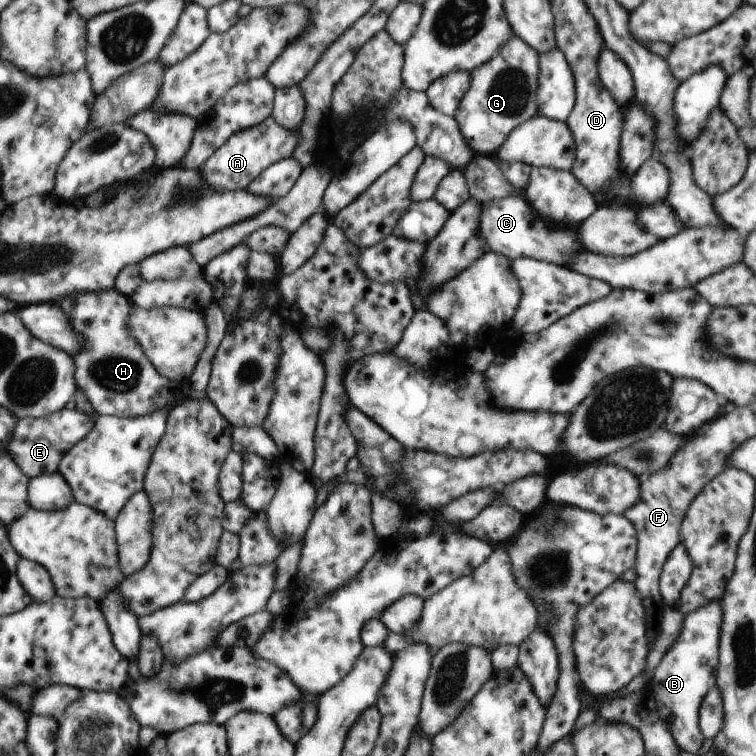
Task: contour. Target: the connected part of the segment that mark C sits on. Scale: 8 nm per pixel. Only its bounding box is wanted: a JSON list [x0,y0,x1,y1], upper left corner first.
[480,194,580,264]

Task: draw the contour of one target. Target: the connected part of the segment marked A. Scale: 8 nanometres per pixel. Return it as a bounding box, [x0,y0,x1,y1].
[199,116,300,190]

